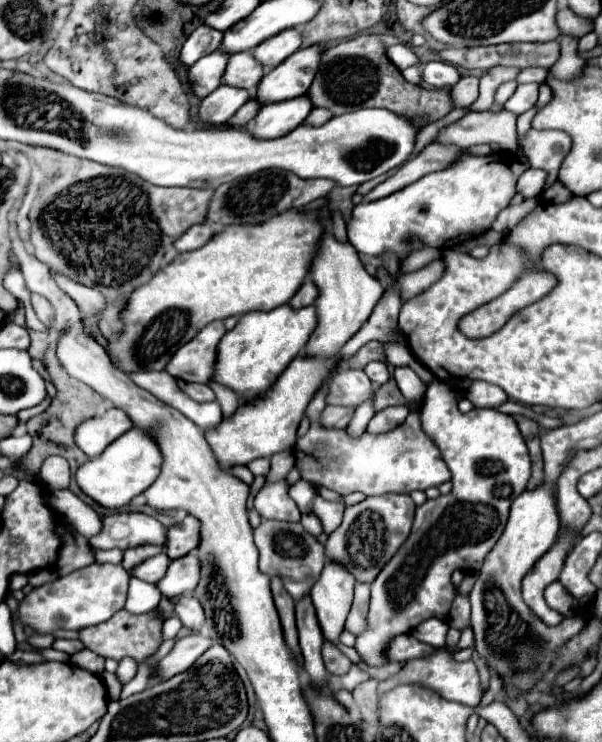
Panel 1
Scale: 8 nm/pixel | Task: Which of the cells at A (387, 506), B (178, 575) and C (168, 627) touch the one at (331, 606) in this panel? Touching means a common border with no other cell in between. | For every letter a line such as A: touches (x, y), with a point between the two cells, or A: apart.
A: touches (344, 566)
B: apart
C: apart

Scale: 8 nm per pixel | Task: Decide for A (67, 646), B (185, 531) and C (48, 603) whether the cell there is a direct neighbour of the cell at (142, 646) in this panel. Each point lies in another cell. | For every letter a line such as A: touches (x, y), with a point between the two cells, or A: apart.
A: touches (81, 642)
B: apart
C: touches (102, 621)

